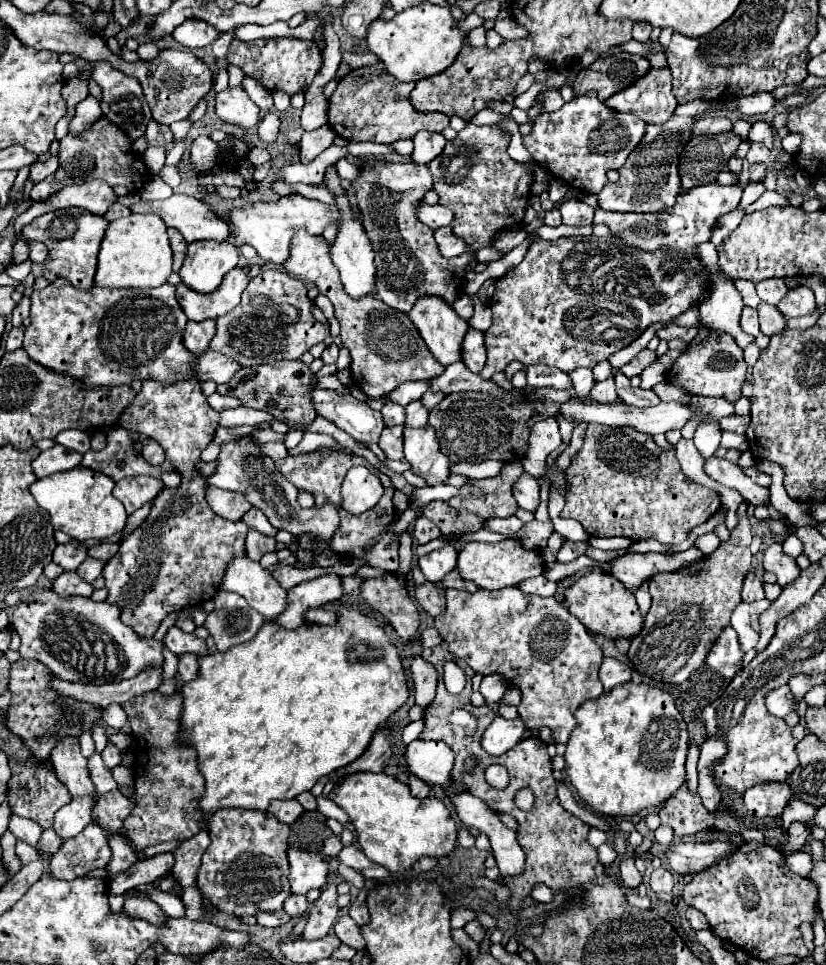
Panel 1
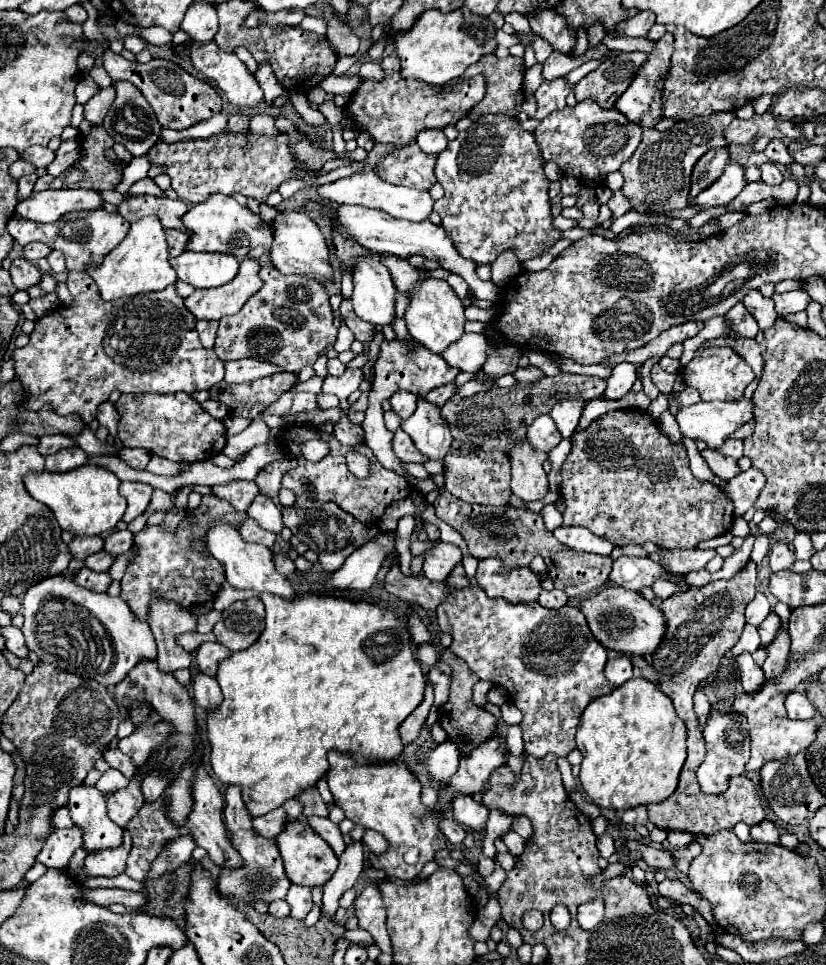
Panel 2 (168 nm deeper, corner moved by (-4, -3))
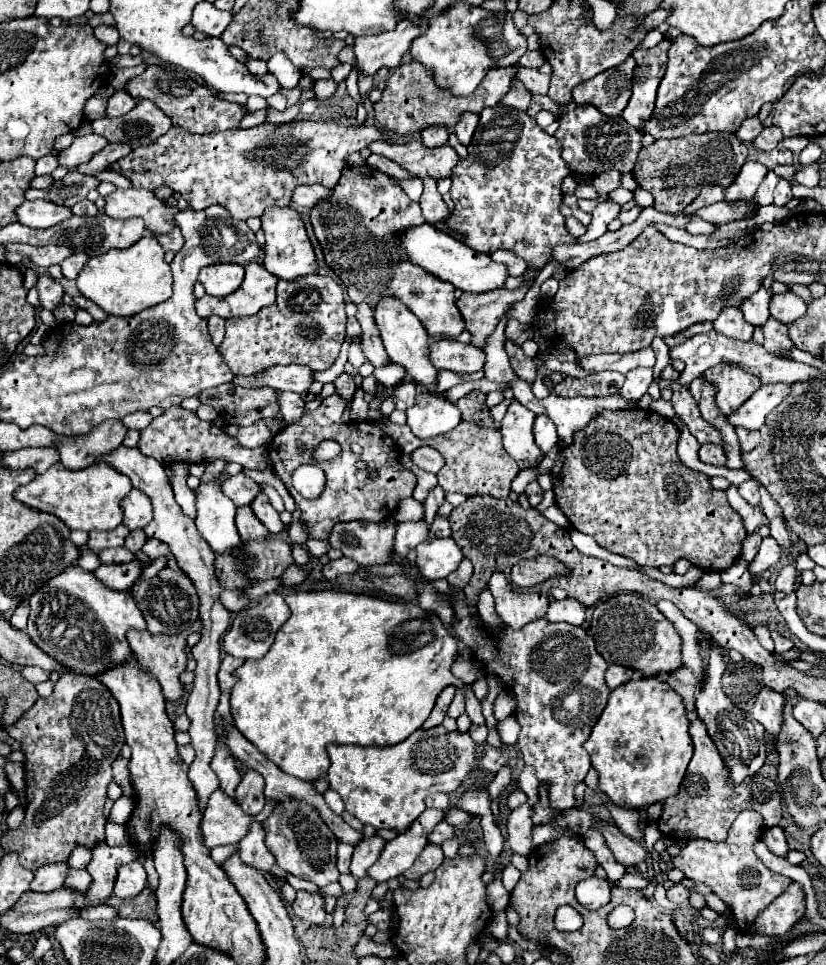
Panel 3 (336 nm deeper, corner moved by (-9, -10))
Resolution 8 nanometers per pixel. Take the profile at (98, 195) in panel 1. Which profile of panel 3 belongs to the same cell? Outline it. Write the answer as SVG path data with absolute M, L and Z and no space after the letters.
M26 200L24 204L18 206L16 210L18 222L30 228L48 228L54 226L58 222L62 222L64 218L72 216L72 212L66 206L56 206L48 200Z

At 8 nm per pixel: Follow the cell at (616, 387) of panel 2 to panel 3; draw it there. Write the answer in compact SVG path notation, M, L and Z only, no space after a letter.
M634 368L628 372L626 384L622 386L620 394L626 400L640 400L648 392L648 386L652 382L654 382L654 372L650 368Z

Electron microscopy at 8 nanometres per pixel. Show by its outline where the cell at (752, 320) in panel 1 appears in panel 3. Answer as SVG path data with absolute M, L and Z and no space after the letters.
M726 308L722 310L722 314L714 320L714 330L718 330L720 334L726 334L728 338L738 338L738 340L750 340L754 326L750 326L742 312L738 308Z

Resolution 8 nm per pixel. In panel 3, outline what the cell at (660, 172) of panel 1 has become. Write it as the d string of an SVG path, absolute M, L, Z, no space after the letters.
M706 132L676 140L654 140L648 148L642 148L634 168L636 182L652 192L658 212L682 214L684 208L700 194L704 186L728 188L738 176L742 164L748 158L748 146L734 134Z

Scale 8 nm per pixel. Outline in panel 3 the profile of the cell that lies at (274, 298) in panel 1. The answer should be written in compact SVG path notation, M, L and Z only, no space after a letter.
M308 274L294 282L278 282L278 298L254 316L226 320L226 336L220 352L234 374L252 376L278 364L306 364L326 370L334 364L346 338L346 300L342 286L330 276Z

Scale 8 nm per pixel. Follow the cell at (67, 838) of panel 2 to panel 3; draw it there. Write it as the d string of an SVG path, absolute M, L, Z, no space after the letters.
M46 864L34 872L34 880L30 882L32 892L52 892L58 890L66 880L68 864Z

